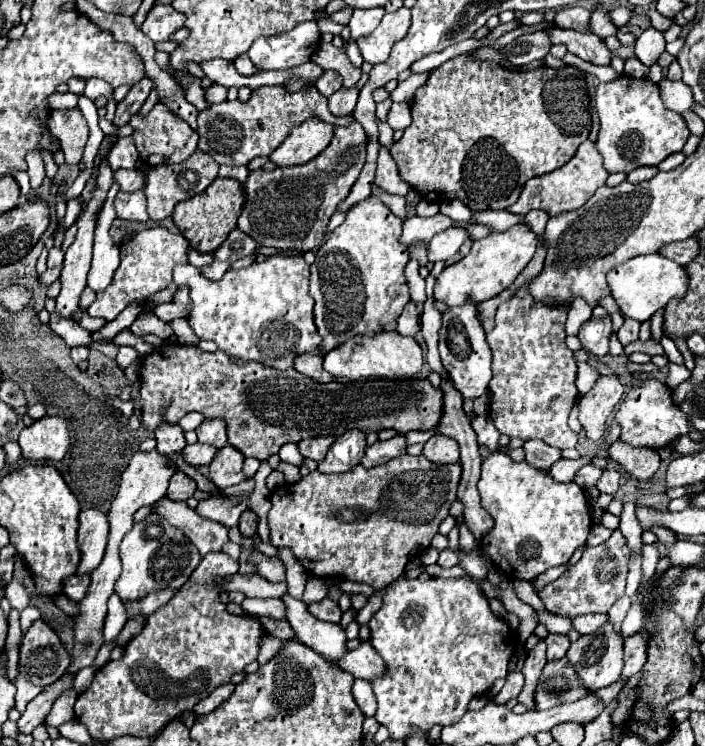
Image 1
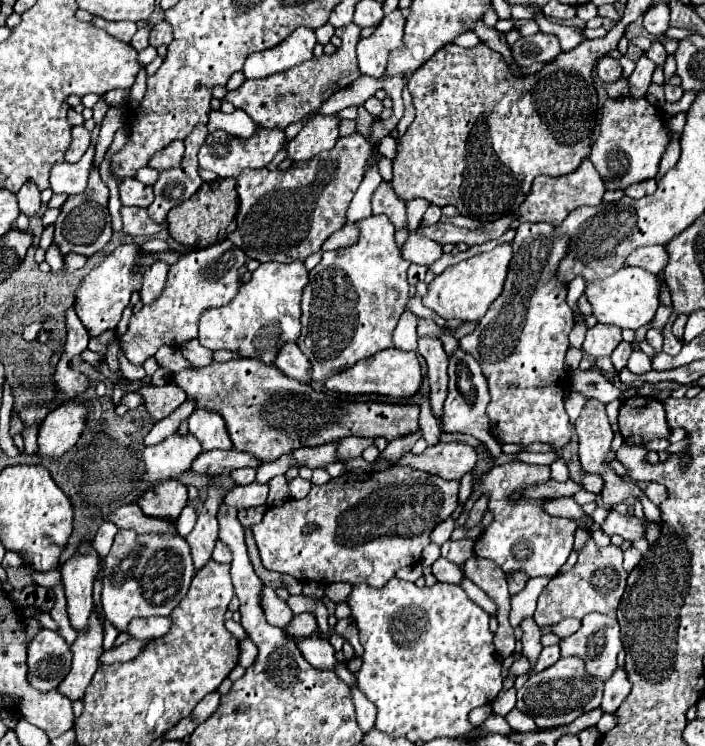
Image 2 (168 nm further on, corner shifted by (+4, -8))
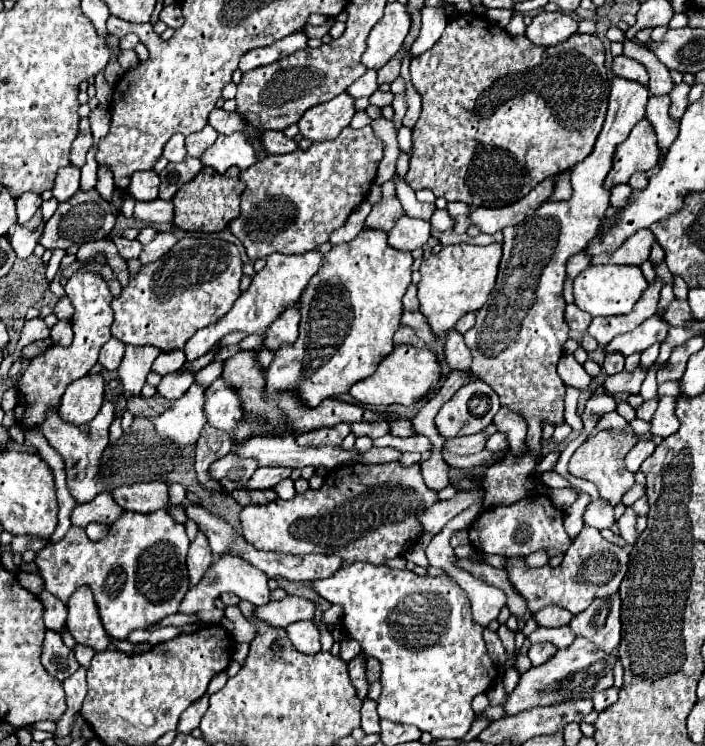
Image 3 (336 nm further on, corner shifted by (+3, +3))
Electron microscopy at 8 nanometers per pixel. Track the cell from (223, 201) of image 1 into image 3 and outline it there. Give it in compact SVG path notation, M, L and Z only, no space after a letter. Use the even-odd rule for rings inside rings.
M203 167L201 173L187 183L175 197L175 217L173 225L183 229L183 231L223 231L231 219L239 215L239 197L243 193L243 183L239 181L239 169L229 167L223 175L217 173L215 169Z

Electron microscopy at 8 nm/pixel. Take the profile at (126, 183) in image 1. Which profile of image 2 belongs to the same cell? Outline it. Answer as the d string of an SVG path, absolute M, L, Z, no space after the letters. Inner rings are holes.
M128 178L128 180L122 180L120 184L120 200L124 206L148 208L154 200L154 192L152 192L152 186L146 186L136 178Z

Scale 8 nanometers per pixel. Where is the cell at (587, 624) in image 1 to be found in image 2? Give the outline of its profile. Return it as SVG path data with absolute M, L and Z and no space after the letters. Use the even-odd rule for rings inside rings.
M566 618L566 620L558 622L558 624L554 624L550 630L552 630L558 638L566 638L566 636L574 634L578 628L580 628L580 622L578 622L576 618Z

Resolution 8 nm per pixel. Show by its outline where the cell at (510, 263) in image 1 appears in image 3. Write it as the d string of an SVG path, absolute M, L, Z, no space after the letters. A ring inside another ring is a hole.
M501 243L491 245L449 245L443 247L437 255L429 255L421 267L421 281L419 281L419 303L421 313L427 317L433 333L443 333L455 327L457 319L469 311L481 309L487 303L489 293L495 287L497 271L501 261Z

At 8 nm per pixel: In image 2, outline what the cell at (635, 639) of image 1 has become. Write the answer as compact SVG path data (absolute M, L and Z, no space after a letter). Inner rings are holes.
M618 668L614 672L614 676L610 676L610 680L606 680L606 688L604 688L604 698L602 698L602 712L604 714L614 714L620 704L624 702L624 698L630 694L630 682L628 676L624 672L624 668Z

